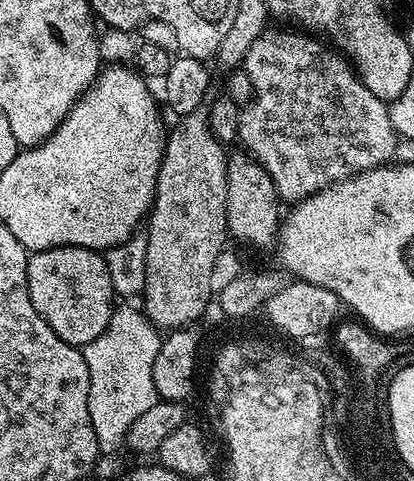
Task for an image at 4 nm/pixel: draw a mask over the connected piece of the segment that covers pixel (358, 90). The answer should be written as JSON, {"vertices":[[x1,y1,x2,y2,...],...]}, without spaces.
{"vertices":[[268,27,264,30,264,33,258,35,258,39,254,41,254,45,250,47,249,53,243,61,242,67,250,75,250,83,254,83,254,97,251,105,243,106,240,115,240,135,238,141,239,144,245,145,241,146,267,171,270,179,274,179,274,187,278,191,281,202,295,203,297,201,305,201,310,194,317,193,319,189,326,189,334,183,344,181,348,177,353,177,356,173,370,171,371,169,378,168,380,165,389,164,395,158,392,156,396,153,398,134,395,127,392,126,392,120,388,114,388,105,382,99,378,99,378,95,371,93,360,82,355,69,352,68,351,64,335,48,329,47,323,40,317,39,307,32,289,31,284,27,276,28,280,29]]}

